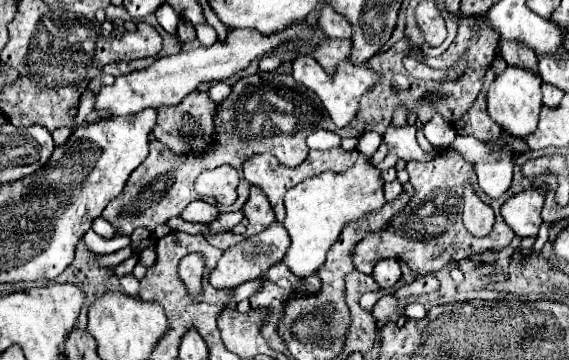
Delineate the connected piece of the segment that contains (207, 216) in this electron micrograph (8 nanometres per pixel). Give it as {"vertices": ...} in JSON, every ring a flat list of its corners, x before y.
{"vertices":[[196,200,191,202,182,212,181,217,193,223,210,224,218,218,219,212,215,206]]}

